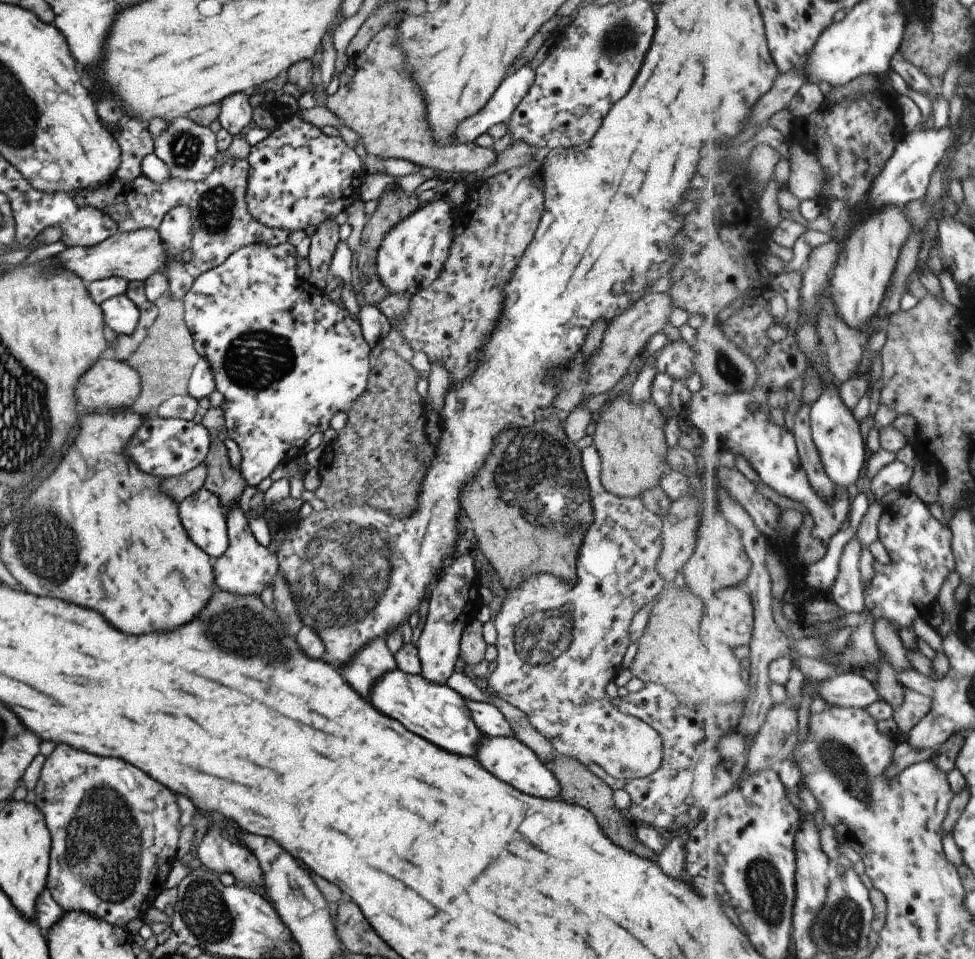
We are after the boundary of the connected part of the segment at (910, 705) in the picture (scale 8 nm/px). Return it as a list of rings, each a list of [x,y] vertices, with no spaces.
[[[904,688],[904,701],[893,710],[893,718],[897,724],[897,730],[901,731],[903,736],[909,736],[911,730],[919,724],[919,721],[928,714],[933,702],[930,696],[920,692]]]

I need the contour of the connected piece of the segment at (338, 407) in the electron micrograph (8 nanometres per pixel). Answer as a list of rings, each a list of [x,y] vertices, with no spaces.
[[[252,243],[243,246],[229,254],[218,266],[201,274],[194,274],[192,286],[181,301],[184,309],[184,324],[191,334],[194,350],[201,359],[206,361],[211,373],[214,374],[214,389],[223,395],[223,403],[220,408],[223,412],[227,436],[239,447],[242,456],[242,460],[239,460],[239,473],[246,481],[246,485],[255,488],[275,466],[285,465],[303,455],[303,447],[307,439],[316,432],[323,433],[330,428],[329,421],[332,416],[338,412],[349,412],[352,405],[365,393],[372,370],[371,350],[361,335],[360,322],[344,307],[341,308],[335,302],[330,302],[328,295],[307,294],[301,281],[293,274],[296,259],[296,249],[288,243],[276,246]]]

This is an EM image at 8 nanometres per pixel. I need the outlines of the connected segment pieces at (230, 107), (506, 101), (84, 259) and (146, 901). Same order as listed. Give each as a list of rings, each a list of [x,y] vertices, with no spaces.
[[[248,92],[236,93],[222,99],[219,106],[218,120],[221,129],[231,137],[242,136],[252,127],[252,108],[248,104]]]
[[[527,65],[507,74],[488,104],[459,126],[454,133],[456,140],[453,143],[472,143],[492,125],[507,122],[525,94],[528,94],[533,80],[534,71]]]
[[[141,228],[129,232],[117,231],[95,246],[67,247],[55,255],[53,264],[73,272],[86,285],[107,277],[121,277],[126,281],[143,282],[155,272],[164,274],[165,259],[156,230]]]
[[[57,744],[44,758],[33,792],[33,803],[43,814],[50,836],[45,878],[50,898],[65,913],[83,912],[113,927],[123,928],[131,920],[143,917],[164,890],[165,880],[176,859],[181,826],[173,794],[145,772],[119,758],[101,758],[67,744]]]

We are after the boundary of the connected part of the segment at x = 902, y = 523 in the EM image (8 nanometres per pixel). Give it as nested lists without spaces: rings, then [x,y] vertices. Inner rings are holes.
[[[905,492],[896,501],[886,505],[879,524],[878,540],[884,545],[890,556],[890,563],[879,564],[874,561],[874,577],[871,584],[864,588],[864,616],[873,616],[873,619],[885,618],[901,628],[914,628],[915,620],[925,618],[931,620],[933,608],[937,603],[937,596],[949,578],[949,574],[956,570],[956,556],[952,549],[953,531],[949,526],[943,526],[927,508],[927,504],[913,492]]]

